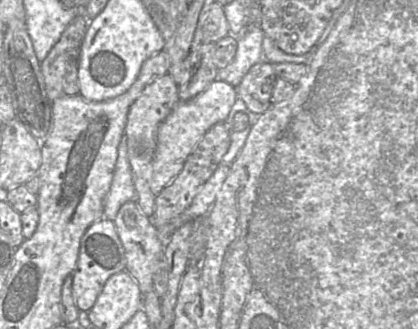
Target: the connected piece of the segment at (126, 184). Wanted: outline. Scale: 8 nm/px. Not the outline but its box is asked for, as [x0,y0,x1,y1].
[104,135,135,221]

